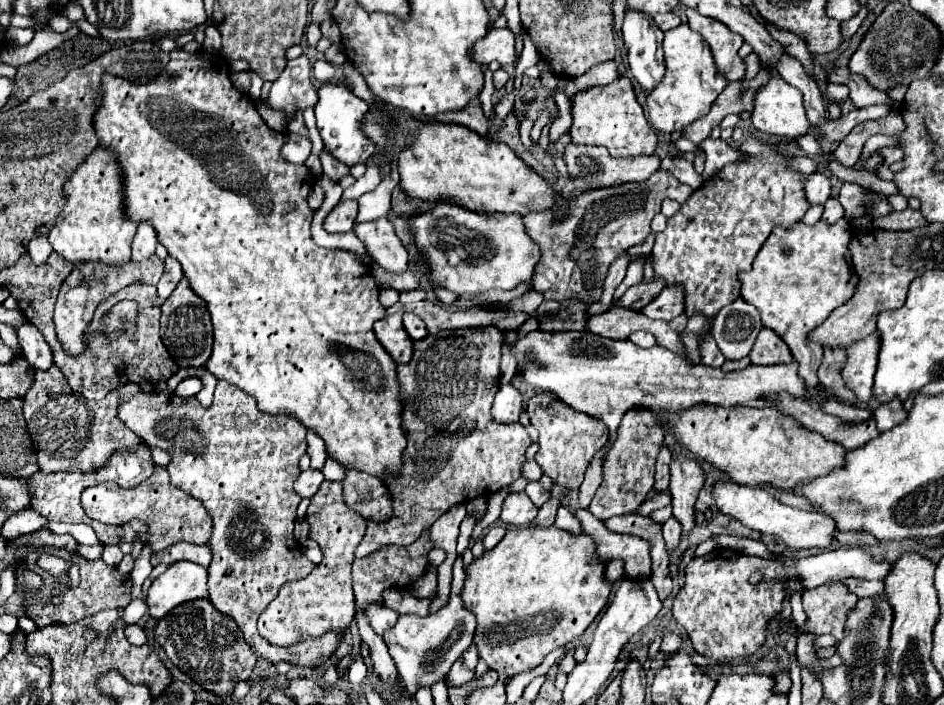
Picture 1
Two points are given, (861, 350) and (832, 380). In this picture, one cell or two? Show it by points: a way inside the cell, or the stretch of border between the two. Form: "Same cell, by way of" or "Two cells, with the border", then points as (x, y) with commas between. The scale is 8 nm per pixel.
Two cells, with the border (847, 350), (846, 363), (843, 364), (843, 367), (840, 371), (840, 375), (843, 379), (844, 385), (856, 396), (856, 399), (858, 399), (860, 405)

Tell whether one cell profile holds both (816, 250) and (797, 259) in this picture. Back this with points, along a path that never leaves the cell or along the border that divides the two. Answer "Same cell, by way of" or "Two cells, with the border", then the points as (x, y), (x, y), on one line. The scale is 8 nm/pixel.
Same cell, by way of (806, 250)

